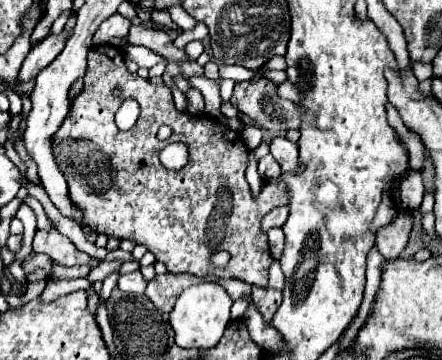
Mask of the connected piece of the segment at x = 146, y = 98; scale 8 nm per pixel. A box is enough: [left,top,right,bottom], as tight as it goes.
[53,46,287,286]

